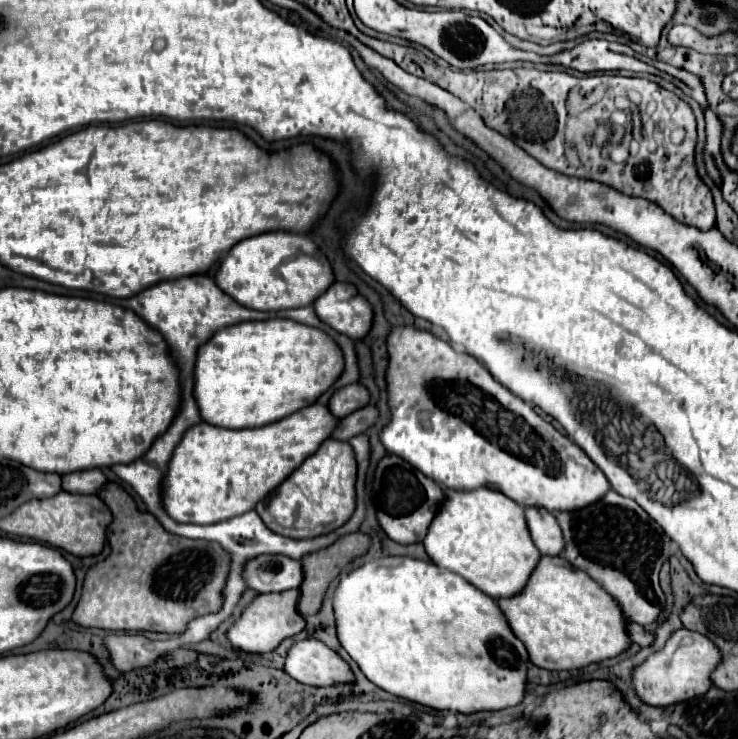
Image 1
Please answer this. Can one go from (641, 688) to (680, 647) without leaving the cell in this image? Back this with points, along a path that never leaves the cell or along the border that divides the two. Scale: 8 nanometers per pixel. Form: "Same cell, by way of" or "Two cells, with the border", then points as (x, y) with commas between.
Same cell, by way of (640, 681), (665, 678)

